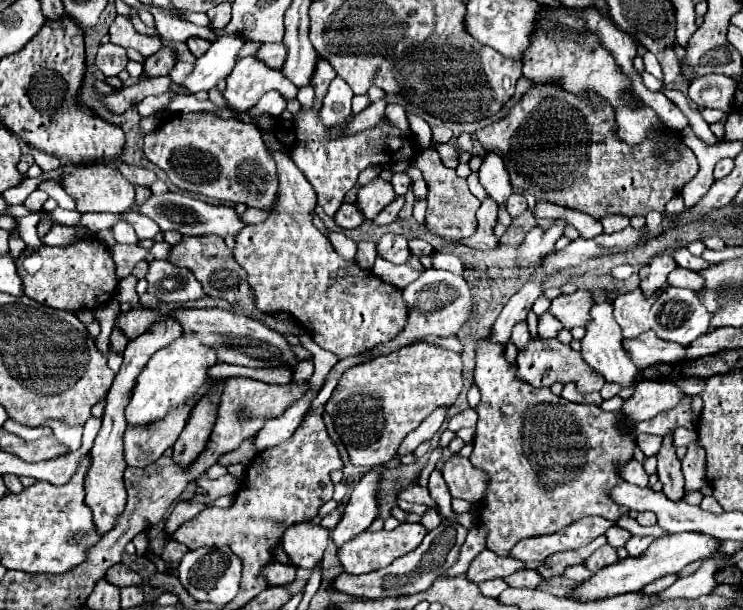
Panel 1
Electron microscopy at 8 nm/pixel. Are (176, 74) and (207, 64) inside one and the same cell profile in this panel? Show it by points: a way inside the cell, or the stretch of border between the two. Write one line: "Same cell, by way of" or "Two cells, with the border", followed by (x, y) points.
Two cells, with the border (180, 84), (183, 81), (183, 78), (188, 77), (189, 72), (193, 71), (193, 64)

